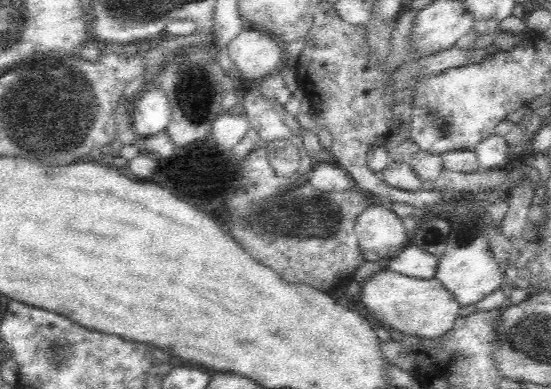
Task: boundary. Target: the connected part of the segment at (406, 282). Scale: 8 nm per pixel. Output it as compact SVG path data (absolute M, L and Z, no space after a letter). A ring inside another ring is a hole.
M391 268L369 275L361 284L360 300L370 320L376 320L388 329L397 329L403 334L425 339L439 339L453 327L459 317L460 305L439 280L434 277L430 280L407 277Z

